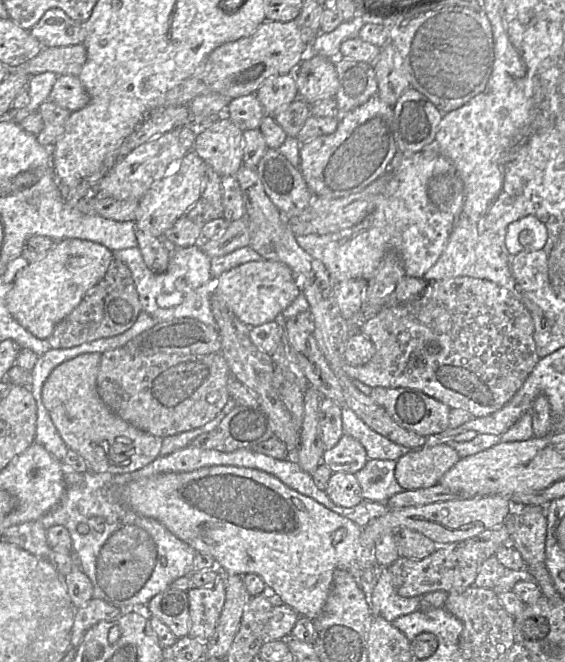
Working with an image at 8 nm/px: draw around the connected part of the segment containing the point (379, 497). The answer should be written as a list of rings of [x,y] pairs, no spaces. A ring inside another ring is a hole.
[[[369,459],[354,475],[361,487],[363,499],[385,503],[404,489],[394,476],[396,461]]]

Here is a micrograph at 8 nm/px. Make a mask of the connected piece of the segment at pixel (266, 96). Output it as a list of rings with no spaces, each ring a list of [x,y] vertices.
[[[293,73],[270,77],[255,92],[265,115],[278,113],[298,97]]]

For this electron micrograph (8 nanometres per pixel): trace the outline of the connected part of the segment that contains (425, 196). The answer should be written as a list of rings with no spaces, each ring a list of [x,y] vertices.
[[[433,142],[416,153],[396,152],[386,173],[390,175],[386,188],[379,193],[373,210],[360,223],[333,233],[295,236],[298,245],[322,263],[332,281],[333,290],[334,283],[350,281],[354,277],[364,277],[368,282],[389,250],[395,250],[401,256],[406,276],[422,278],[447,245],[464,205],[463,182],[453,164],[439,153]]]

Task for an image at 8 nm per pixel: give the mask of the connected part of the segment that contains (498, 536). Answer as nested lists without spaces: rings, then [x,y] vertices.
[[[503,523],[465,541],[438,545],[428,557],[421,560],[398,558],[388,566],[396,593],[402,597],[422,597],[433,591],[450,593],[473,586],[478,570],[488,558],[495,556],[504,543],[511,543],[510,534]]]

